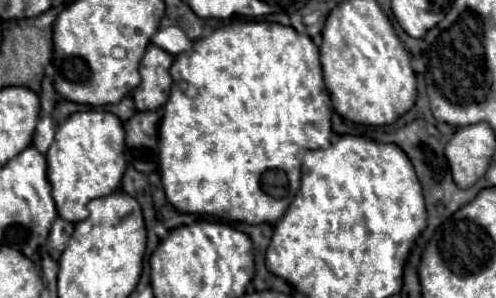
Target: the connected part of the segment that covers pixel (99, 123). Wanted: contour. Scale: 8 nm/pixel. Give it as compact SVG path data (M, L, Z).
M85 110L71 114L61 122L55 140L47 152L47 178L57 212L67 222L81 222L89 216L87 202L109 196L121 186L127 168L125 160L125 130L123 122L105 110Z

